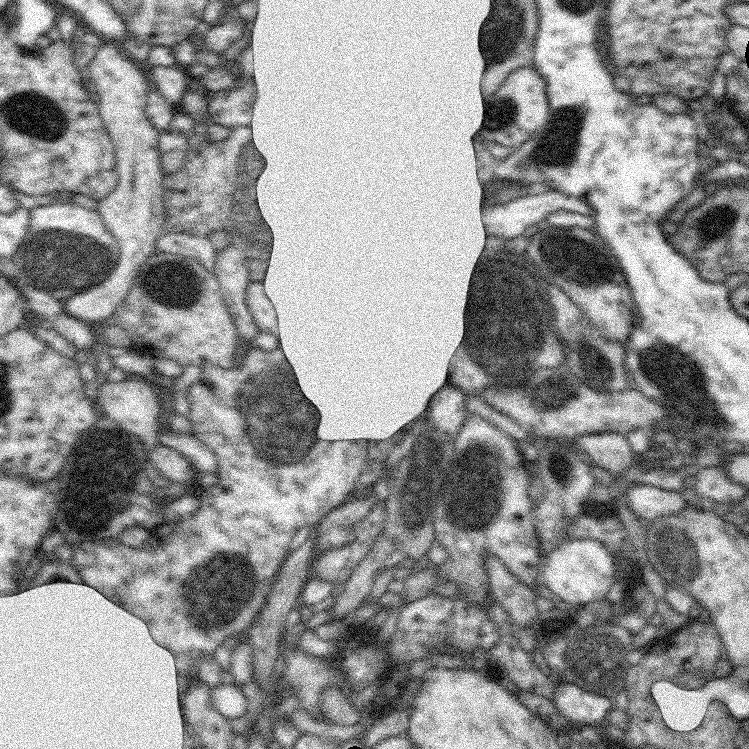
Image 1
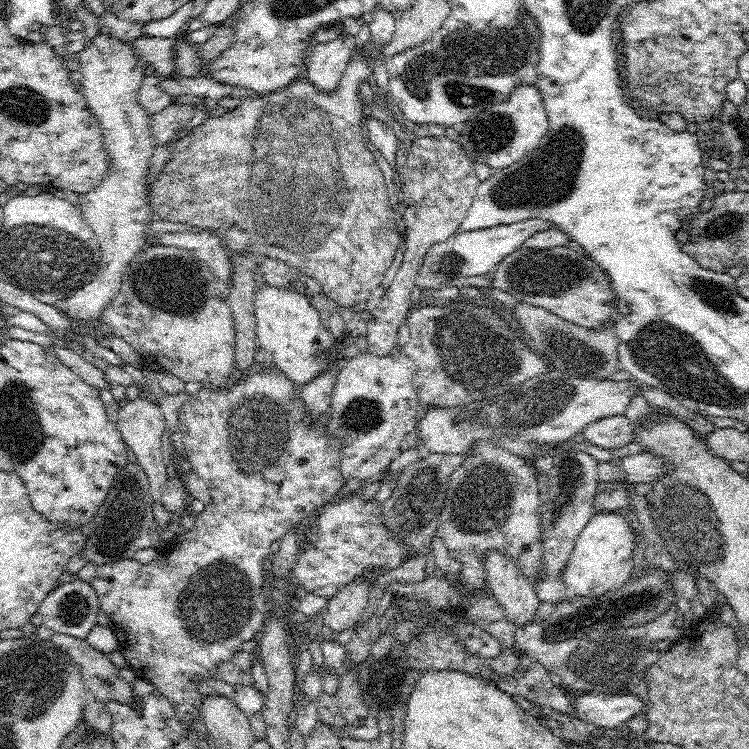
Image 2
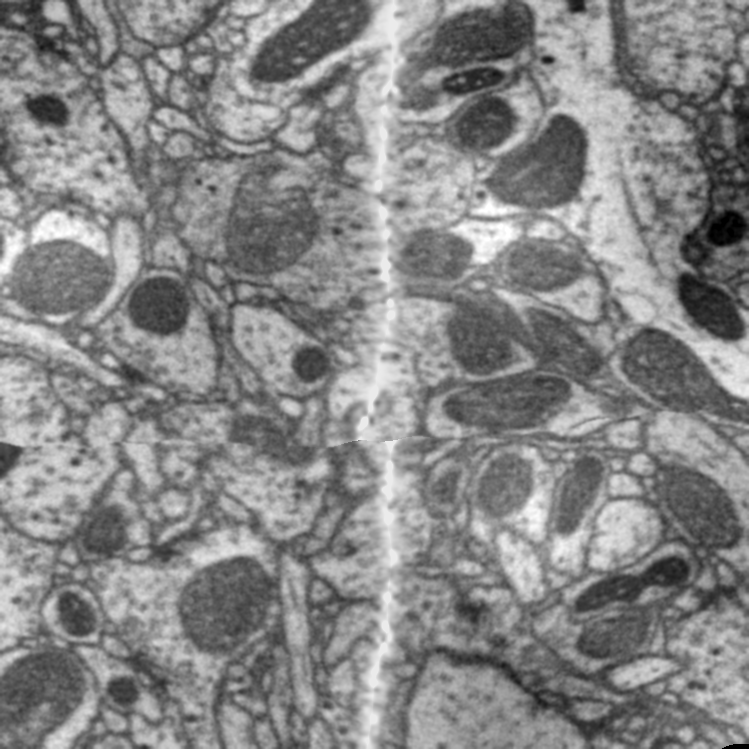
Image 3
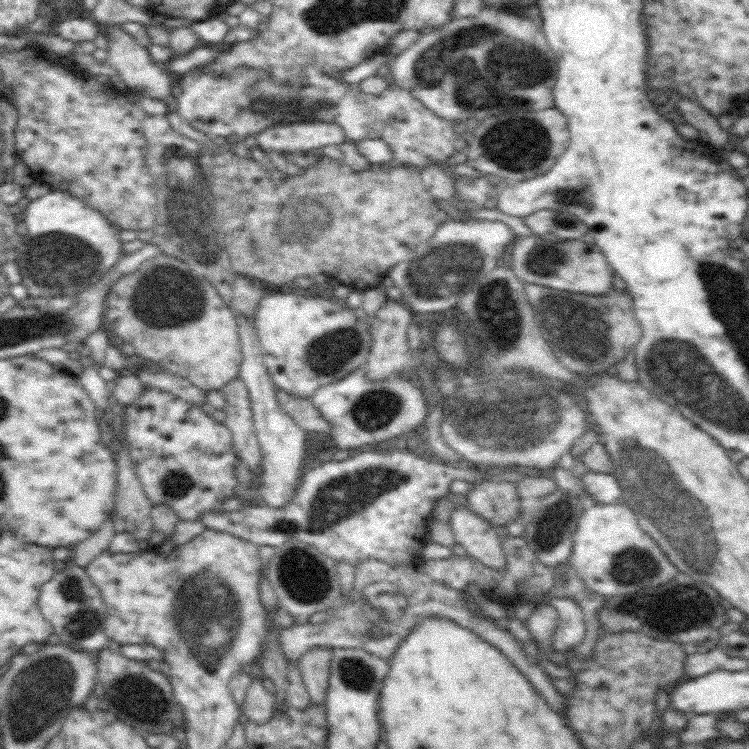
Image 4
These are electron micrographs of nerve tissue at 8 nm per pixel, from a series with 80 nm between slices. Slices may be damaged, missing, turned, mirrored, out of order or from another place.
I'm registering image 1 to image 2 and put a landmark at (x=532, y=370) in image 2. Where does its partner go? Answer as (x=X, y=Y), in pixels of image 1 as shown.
(x=546, y=357)

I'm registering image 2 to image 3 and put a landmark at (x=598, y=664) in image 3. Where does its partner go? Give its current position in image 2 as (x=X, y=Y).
(x=587, y=690)

